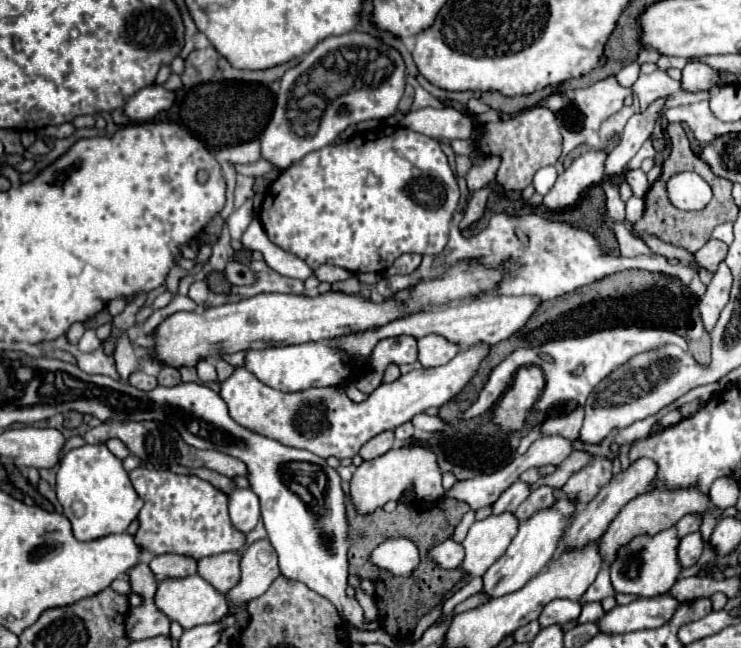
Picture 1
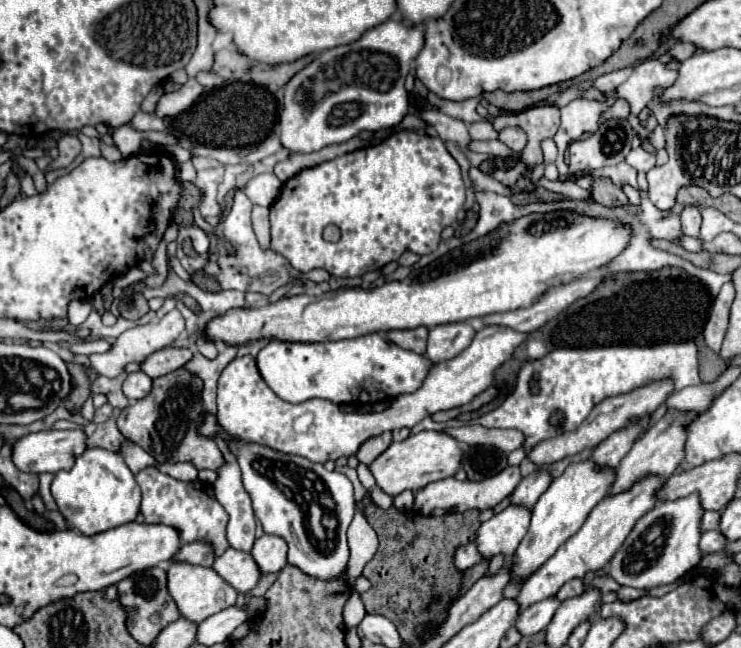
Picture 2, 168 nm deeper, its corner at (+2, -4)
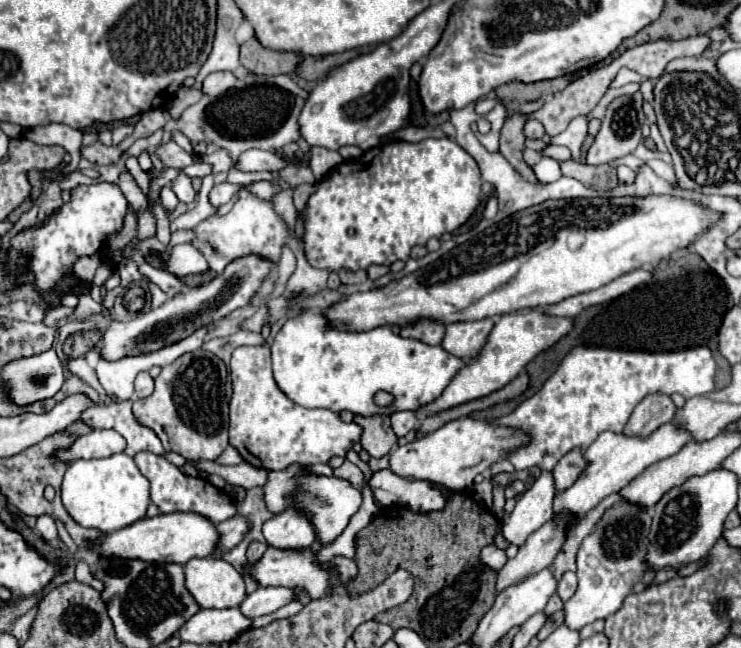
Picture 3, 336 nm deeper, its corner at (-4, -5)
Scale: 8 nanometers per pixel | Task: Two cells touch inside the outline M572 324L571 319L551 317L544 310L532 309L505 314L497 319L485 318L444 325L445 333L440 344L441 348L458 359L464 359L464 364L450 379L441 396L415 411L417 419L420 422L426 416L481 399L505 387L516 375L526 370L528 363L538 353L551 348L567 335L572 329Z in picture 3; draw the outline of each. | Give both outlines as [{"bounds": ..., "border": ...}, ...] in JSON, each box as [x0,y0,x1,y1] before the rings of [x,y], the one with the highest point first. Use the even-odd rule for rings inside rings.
[{"bounds":[415,310,573,422],"border":[[[524,310],[505,314],[495,319],[493,330],[484,343],[479,355],[464,360],[463,367],[450,379],[441,396],[430,403],[419,407],[415,415],[419,422],[426,416],[443,412],[448,408],[458,407],[459,404],[469,403],[475,399],[481,399],[490,393],[505,387],[507,383],[515,379],[516,375],[526,370],[528,363],[533,358],[557,344],[570,329],[573,320],[568,318],[551,317],[544,310]]]},{"bounds":[440,318,495,359],"border":[[[485,318],[444,325],[445,333],[440,346],[458,359],[474,358],[482,350],[494,324],[495,318]]]}]

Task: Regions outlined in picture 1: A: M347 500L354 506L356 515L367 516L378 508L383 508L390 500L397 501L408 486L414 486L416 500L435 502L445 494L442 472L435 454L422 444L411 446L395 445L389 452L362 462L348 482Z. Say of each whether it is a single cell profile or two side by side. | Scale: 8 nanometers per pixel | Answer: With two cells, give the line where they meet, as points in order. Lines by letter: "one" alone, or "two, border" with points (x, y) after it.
A: one

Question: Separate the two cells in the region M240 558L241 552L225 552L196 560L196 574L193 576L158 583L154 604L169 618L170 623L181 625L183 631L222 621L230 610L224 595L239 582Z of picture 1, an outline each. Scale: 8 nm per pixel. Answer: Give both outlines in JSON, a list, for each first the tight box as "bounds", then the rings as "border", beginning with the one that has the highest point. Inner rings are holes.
[{"bounds":[196,552,241,595],"border":[[[225,552],[196,560],[196,574],[211,584],[217,592],[225,595],[240,577],[241,552]]]},{"bounds":[154,574,230,631],"border":[[[198,574],[187,576],[187,578],[168,579],[158,583],[154,604],[159,611],[169,618],[170,623],[175,622],[181,625],[183,631],[195,628],[195,626],[222,621],[230,610],[224,595],[217,592],[211,584],[205,582]]]}]

